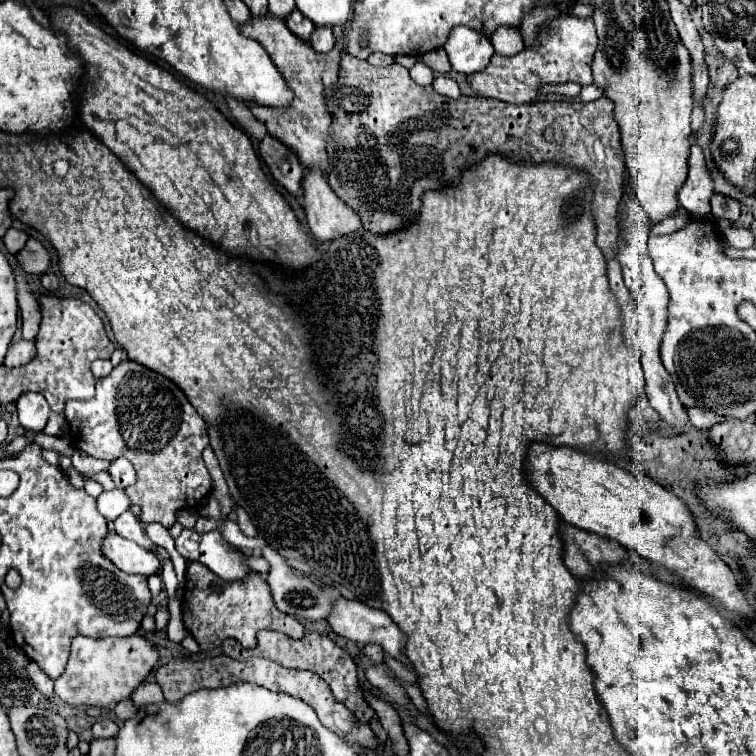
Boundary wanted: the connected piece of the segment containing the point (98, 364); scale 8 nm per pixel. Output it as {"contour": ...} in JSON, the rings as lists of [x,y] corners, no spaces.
{"contour":[[[97,359],[95,363],[91,363],[91,371],[95,375],[95,379],[101,379],[101,377],[107,377],[111,373],[113,365],[109,359]]]}

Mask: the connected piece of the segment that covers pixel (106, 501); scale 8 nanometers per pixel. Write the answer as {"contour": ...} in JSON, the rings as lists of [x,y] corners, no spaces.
{"contour":[[[113,489],[113,491],[103,491],[97,497],[97,507],[107,521],[115,521],[123,511],[127,511],[131,501],[127,499],[127,493],[123,489]]]}

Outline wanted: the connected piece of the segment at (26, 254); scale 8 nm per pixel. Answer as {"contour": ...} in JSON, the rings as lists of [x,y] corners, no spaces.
{"contour":[[[29,239],[27,245],[17,253],[21,267],[31,275],[43,275],[53,261],[53,251],[37,239]]]}

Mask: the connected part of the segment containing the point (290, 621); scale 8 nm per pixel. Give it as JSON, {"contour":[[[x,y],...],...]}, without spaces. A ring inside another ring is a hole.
{"contour":[[[189,561],[187,563],[187,583],[185,583],[185,589],[183,589],[183,601],[181,601],[181,607],[183,607],[183,623],[187,627],[187,631],[195,637],[195,641],[199,643],[201,651],[207,651],[207,649],[213,649],[213,647],[219,647],[223,639],[227,637],[233,637],[237,639],[243,647],[247,649],[253,649],[257,639],[257,631],[261,629],[273,629],[273,631],[281,631],[293,639],[299,639],[303,637],[305,633],[305,627],[291,615],[283,615],[277,607],[275,607],[275,601],[271,599],[271,589],[267,587],[267,581],[263,575],[255,575],[255,571],[251,575],[247,575],[247,579],[241,579],[237,583],[227,583],[225,579],[219,579],[217,575],[209,575],[209,569],[203,565],[203,563],[195,563],[195,561]]]}

